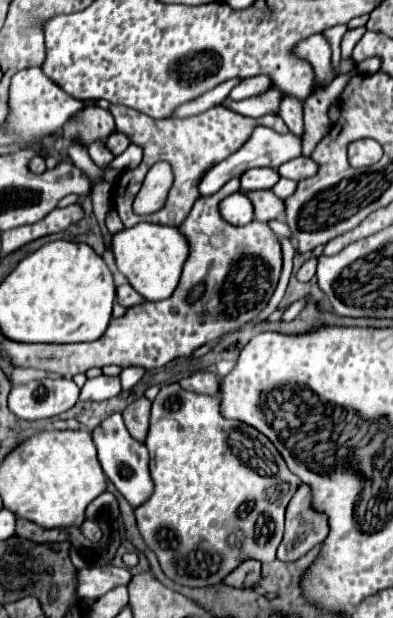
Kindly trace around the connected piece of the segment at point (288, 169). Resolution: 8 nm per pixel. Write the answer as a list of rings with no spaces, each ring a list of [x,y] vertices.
[[[297,157],[297,159],[291,159],[287,163],[283,163],[279,169],[279,175],[281,177],[287,177],[287,179],[293,179],[293,181],[303,181],[311,175],[317,173],[317,165],[311,157]]]

